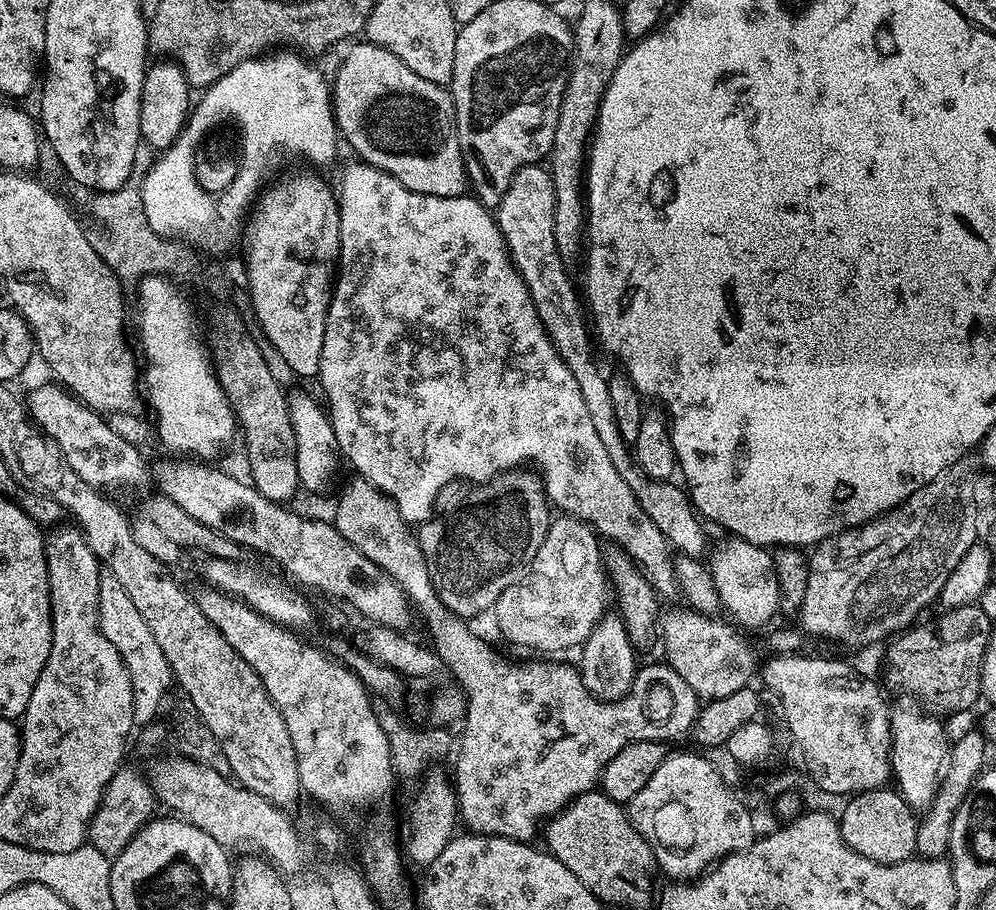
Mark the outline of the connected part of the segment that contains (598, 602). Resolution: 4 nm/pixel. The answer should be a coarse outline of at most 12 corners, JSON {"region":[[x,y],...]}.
{"region":[[562,514],[494,605],[510,643],[579,649],[604,617],[593,529]]}

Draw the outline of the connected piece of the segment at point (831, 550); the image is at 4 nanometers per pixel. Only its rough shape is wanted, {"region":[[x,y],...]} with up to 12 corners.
{"region":[[961,462],[811,549],[809,637],[887,641],[977,543]]}

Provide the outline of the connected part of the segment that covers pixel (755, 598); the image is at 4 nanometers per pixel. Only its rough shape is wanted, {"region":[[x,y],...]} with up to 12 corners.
{"region":[[731,537],[708,560],[739,627],[779,613],[769,549]]}

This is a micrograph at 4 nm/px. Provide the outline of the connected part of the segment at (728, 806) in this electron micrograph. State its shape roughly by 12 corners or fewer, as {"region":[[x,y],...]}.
{"region":[[665,755],[628,801],[688,882],[757,839],[707,755]]}

